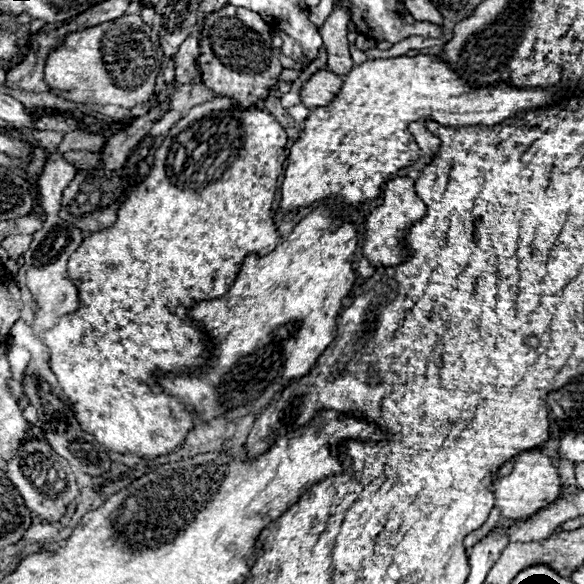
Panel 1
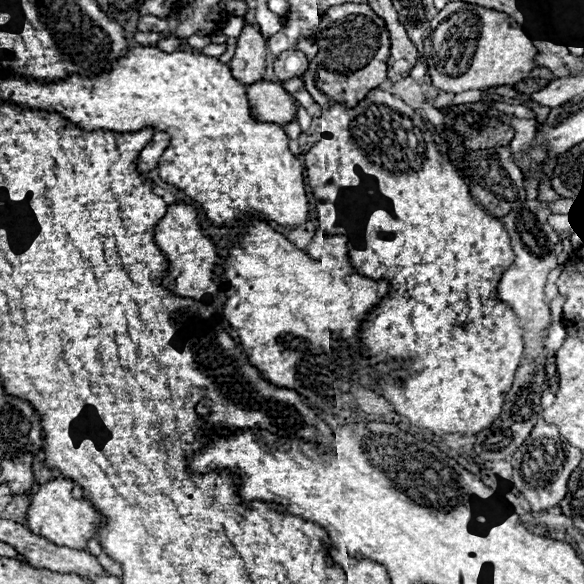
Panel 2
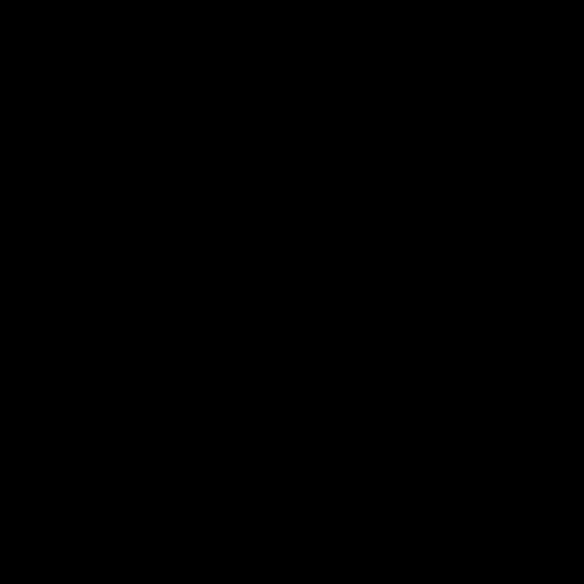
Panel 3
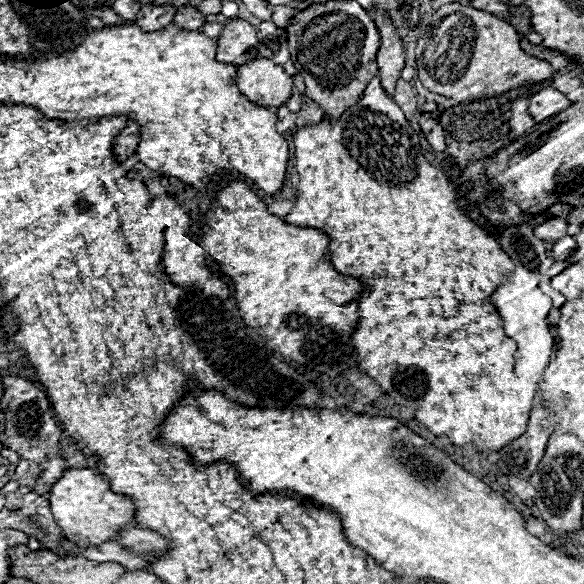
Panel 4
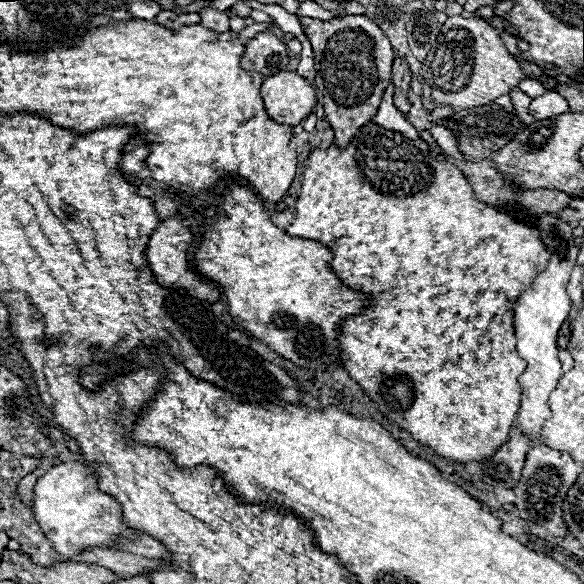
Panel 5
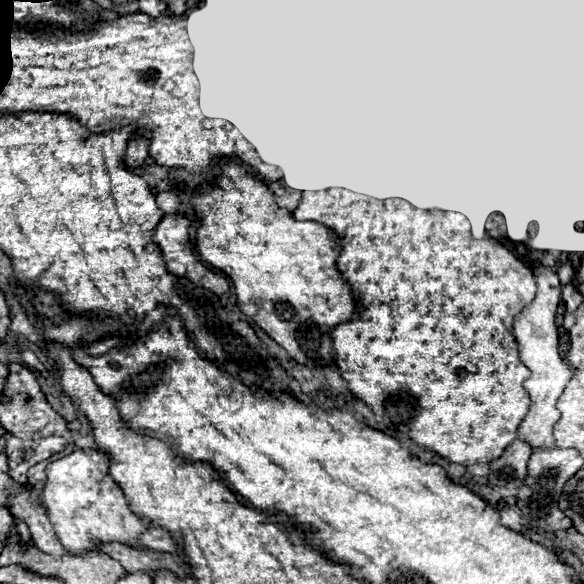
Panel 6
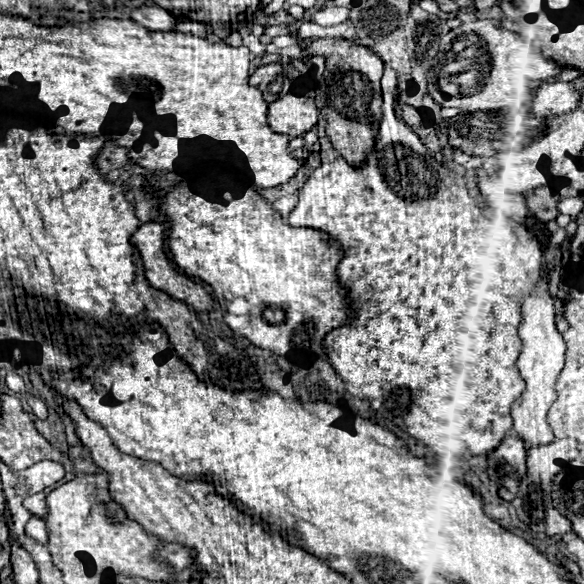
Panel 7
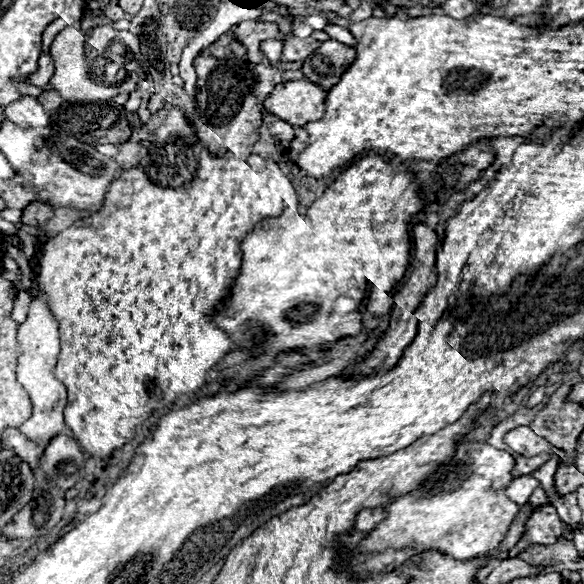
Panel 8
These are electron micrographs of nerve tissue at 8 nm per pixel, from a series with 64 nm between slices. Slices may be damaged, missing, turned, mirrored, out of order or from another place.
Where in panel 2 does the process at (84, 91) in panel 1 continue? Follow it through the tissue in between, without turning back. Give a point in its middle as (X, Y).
(471, 47)

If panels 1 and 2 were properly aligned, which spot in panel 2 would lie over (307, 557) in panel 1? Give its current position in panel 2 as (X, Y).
(288, 573)

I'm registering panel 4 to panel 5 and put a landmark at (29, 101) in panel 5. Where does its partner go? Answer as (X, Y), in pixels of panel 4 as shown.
(19, 96)

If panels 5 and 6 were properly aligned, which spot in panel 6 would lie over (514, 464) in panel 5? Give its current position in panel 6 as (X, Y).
(517, 462)

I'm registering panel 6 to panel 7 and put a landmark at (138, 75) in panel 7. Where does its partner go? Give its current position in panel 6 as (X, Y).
(142, 61)

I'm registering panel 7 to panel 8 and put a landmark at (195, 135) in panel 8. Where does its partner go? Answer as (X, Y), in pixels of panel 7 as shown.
(382, 153)

